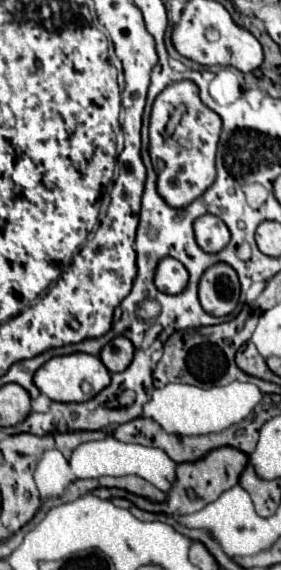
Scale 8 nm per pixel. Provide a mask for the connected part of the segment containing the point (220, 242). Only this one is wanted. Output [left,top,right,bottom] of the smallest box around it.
[193,215,231,253]

